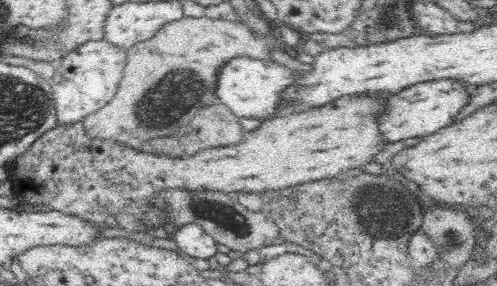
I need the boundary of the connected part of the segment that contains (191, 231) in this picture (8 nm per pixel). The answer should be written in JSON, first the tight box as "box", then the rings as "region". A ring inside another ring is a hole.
{"box":[169,223,219,261],"region":[[[190,223],[180,227],[171,234],[169,244],[173,248],[178,248],[191,258],[209,261],[219,253],[216,242],[211,235],[199,226]]]}

